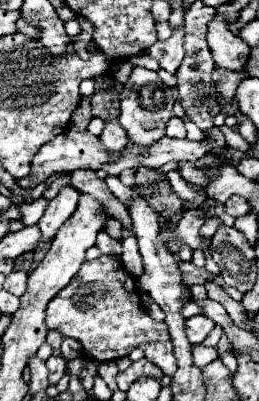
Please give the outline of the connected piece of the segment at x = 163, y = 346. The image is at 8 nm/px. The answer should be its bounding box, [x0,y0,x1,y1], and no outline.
[45,256,175,376]

